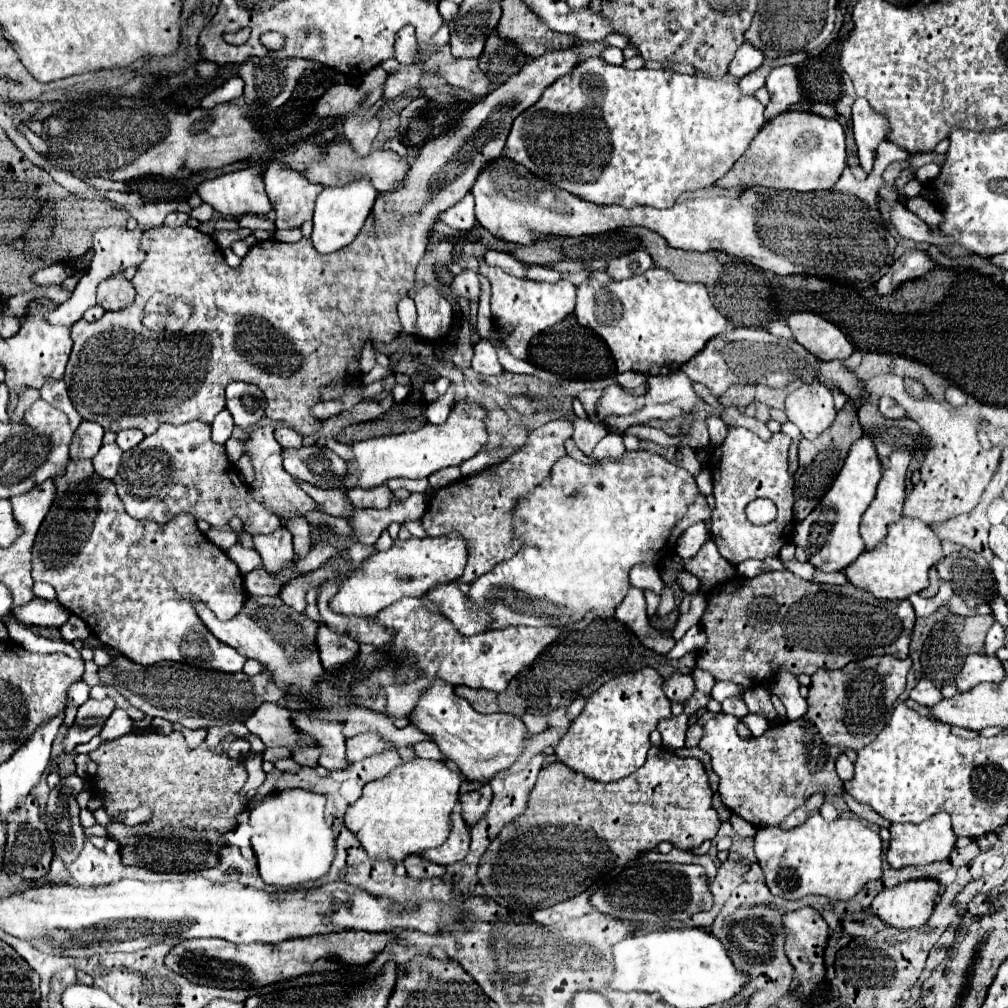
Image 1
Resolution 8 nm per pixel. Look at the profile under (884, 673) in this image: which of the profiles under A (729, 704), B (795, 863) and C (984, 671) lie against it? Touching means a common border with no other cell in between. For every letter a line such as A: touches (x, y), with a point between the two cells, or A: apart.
A: touches (731, 715)
B: touches (768, 826)
C: apart

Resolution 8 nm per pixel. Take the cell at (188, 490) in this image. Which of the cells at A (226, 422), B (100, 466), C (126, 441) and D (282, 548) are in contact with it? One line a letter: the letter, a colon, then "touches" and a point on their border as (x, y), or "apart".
A: touches (212, 439)
B: touches (119, 464)
C: touches (135, 446)
D: touches (267, 534)

